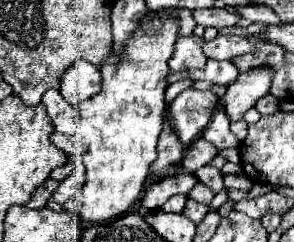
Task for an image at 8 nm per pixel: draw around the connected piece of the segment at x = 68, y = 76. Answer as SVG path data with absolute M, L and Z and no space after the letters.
M78 60L64 72L60 80L60 94L72 106L78 106L80 102L96 96L100 92L100 86L102 86L100 70L86 60Z

